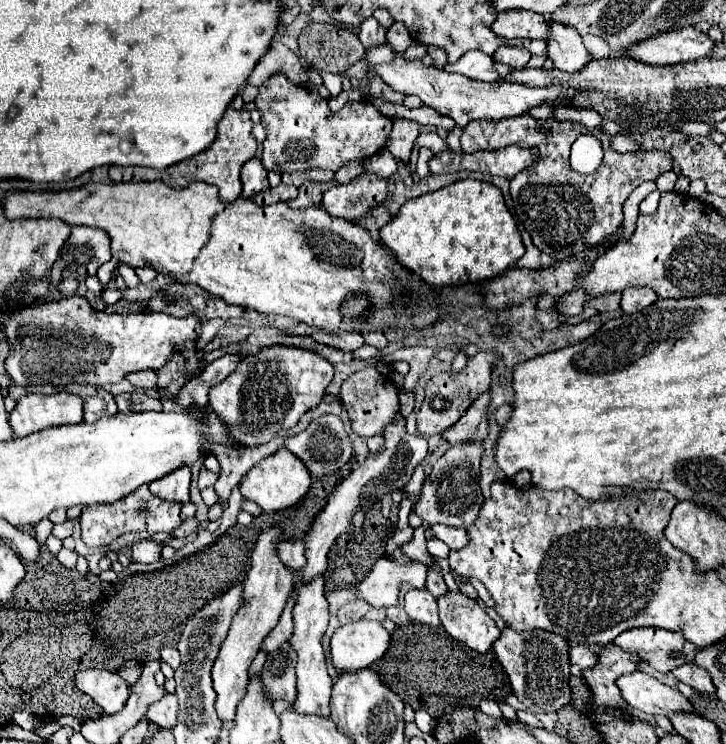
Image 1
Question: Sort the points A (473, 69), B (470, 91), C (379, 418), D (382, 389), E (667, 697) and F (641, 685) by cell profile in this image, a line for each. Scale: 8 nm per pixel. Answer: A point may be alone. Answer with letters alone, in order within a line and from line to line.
A
B
C D
E F

